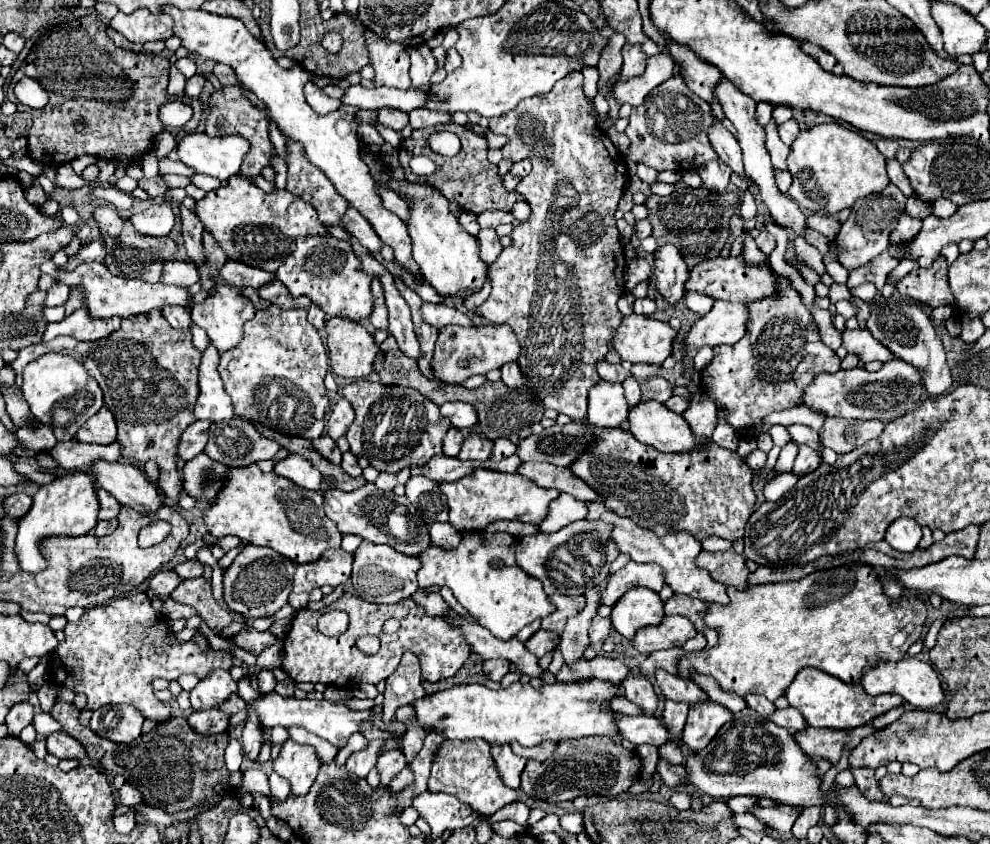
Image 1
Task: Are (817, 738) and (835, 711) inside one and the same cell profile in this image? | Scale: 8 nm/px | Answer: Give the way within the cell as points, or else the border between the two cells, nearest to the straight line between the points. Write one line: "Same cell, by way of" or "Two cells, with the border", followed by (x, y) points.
Two cells, with the border (809, 726), (837, 730), (852, 730), (856, 727), (871, 724)

